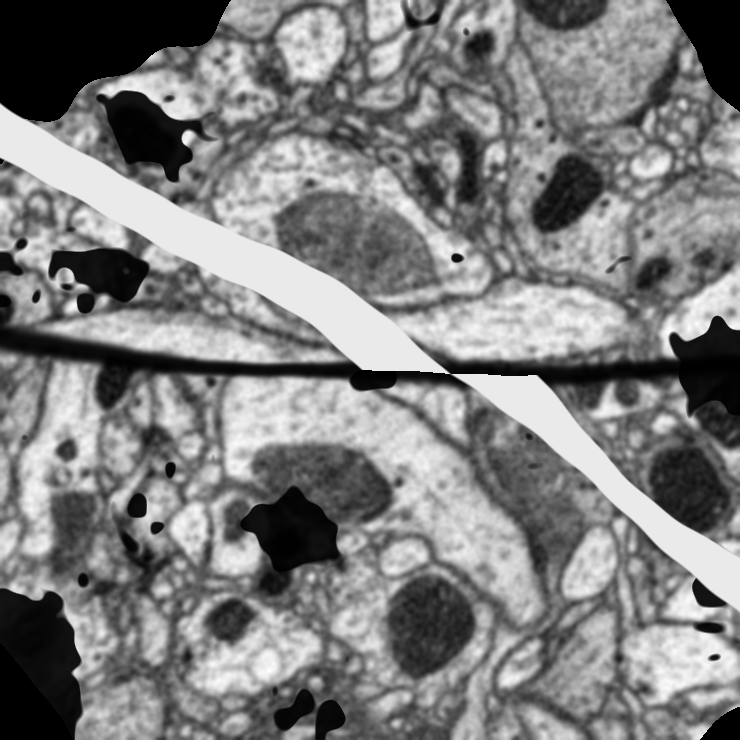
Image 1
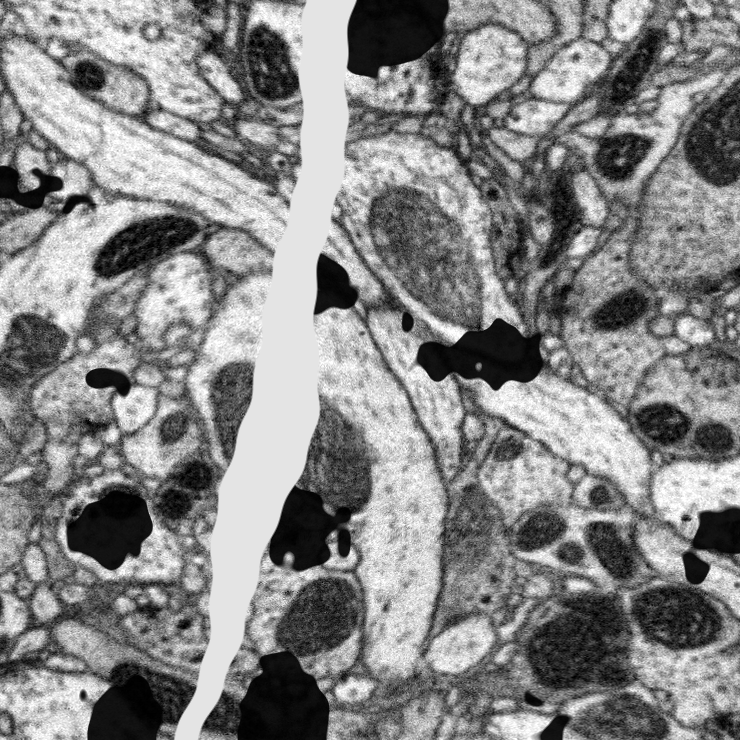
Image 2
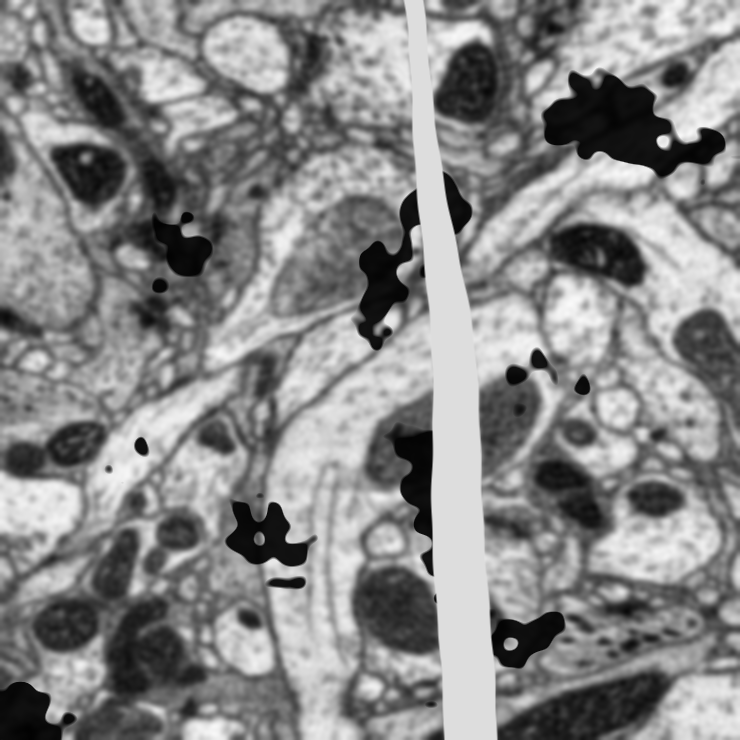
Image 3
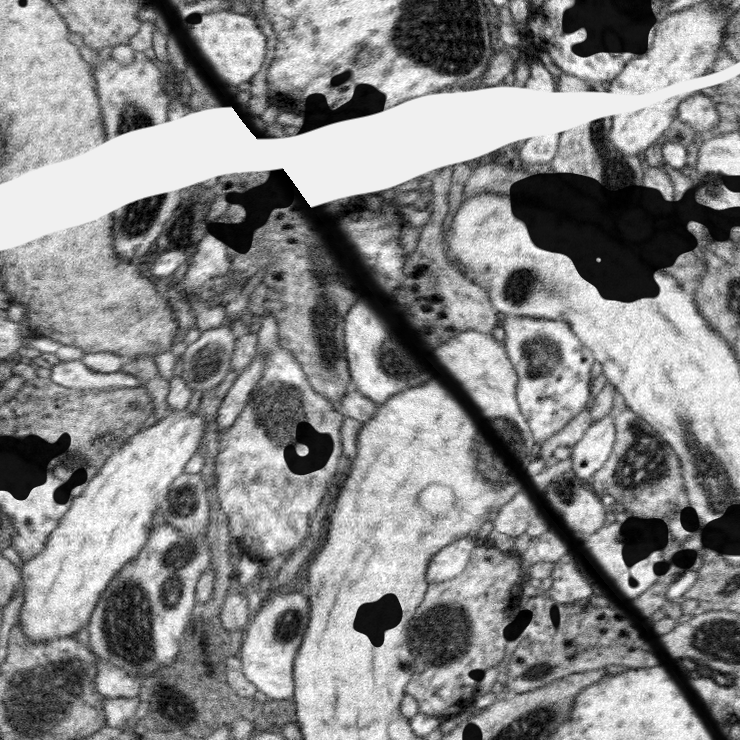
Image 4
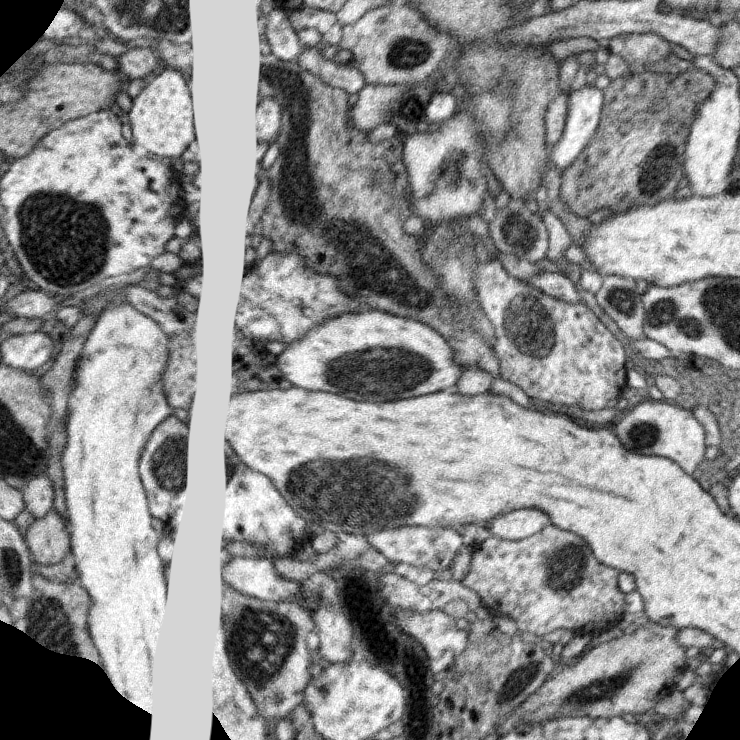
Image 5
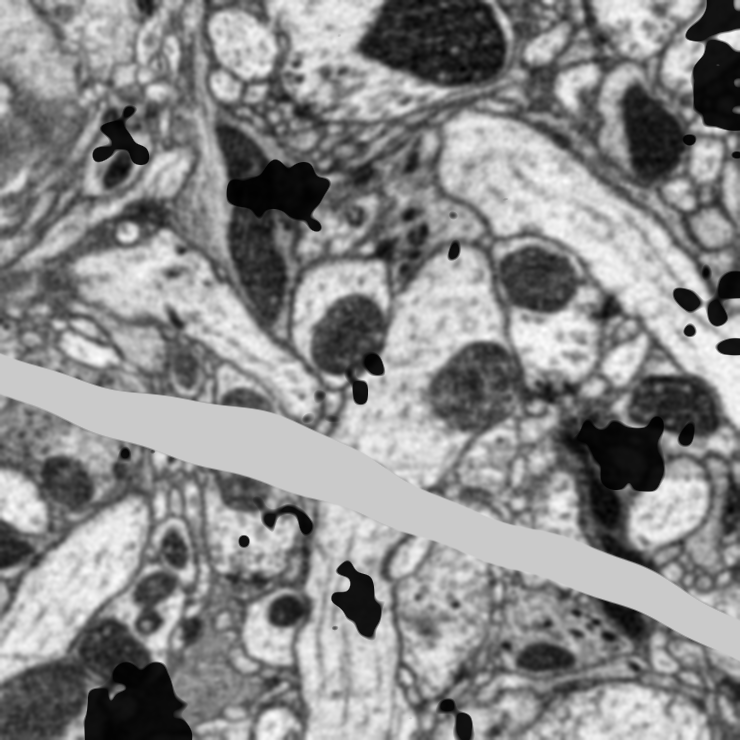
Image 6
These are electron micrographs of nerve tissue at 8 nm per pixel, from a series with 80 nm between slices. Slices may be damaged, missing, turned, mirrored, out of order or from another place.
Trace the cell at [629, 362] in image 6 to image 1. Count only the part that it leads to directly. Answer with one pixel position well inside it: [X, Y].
[189, 527]

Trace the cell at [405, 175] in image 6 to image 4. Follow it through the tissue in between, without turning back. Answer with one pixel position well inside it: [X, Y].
[438, 301]

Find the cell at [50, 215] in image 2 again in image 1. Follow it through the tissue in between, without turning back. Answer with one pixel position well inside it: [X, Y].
[24, 409]

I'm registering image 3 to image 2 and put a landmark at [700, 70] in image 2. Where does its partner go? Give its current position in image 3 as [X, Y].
[9, 75]

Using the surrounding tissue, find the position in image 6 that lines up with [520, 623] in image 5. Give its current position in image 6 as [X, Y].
[489, 620]

